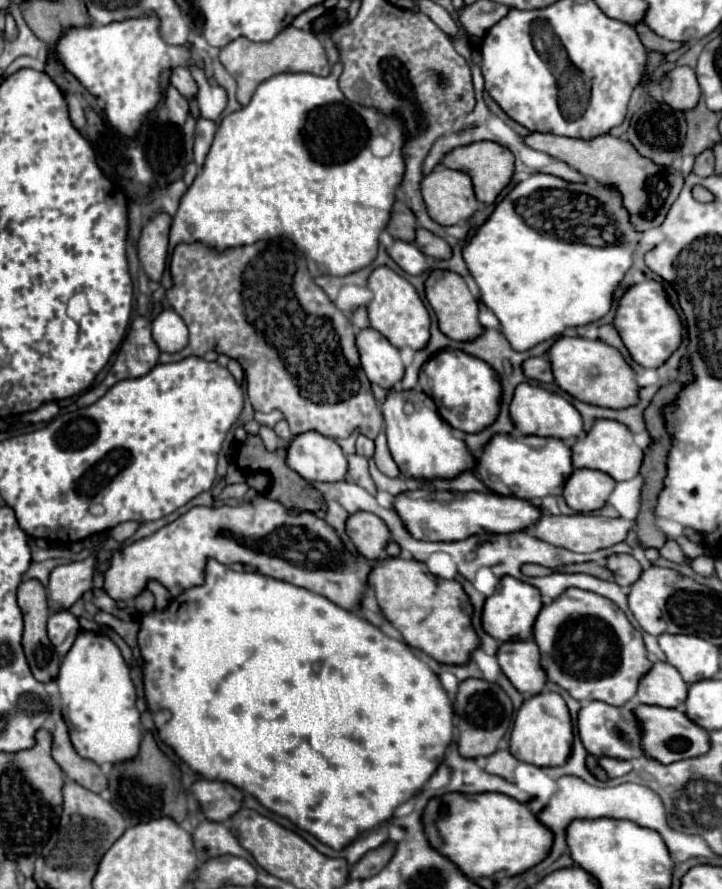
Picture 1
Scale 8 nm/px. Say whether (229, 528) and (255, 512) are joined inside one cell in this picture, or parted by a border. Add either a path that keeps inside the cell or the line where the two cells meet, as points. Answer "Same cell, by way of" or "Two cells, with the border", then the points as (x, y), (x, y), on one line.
Same cell, by way of (241, 516)

